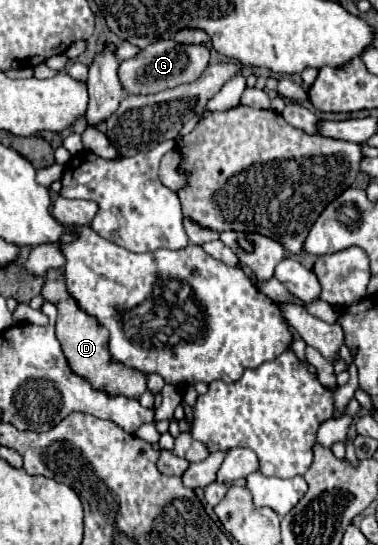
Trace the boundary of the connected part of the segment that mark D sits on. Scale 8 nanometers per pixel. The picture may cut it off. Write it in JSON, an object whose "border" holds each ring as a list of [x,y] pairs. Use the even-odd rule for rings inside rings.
{"border":[[[50,270],[46,274],[44,286],[40,296],[46,302],[52,302],[58,308],[58,320],[56,320],[56,336],[62,344],[62,352],[70,364],[70,370],[76,376],[86,378],[92,388],[98,388],[106,392],[108,396],[130,396],[130,398],[140,398],[146,392],[146,374],[126,368],[118,362],[110,362],[110,352],[108,352],[108,330],[102,328],[92,316],[88,316],[84,310],[78,308],[74,298],[68,294],[66,284],[64,284],[64,274],[62,270]]]}

